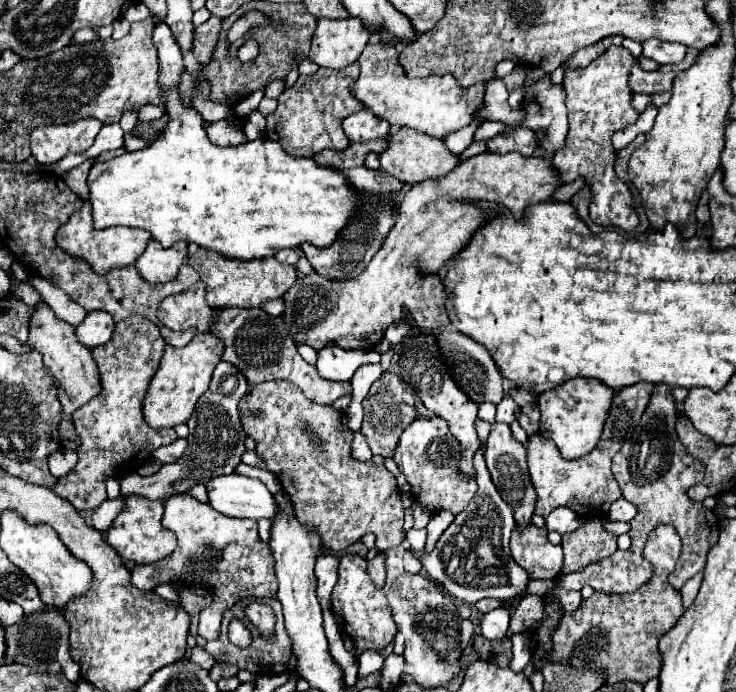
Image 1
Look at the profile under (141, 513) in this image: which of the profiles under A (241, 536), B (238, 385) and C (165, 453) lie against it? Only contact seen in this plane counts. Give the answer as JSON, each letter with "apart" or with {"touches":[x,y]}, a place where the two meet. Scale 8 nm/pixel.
{"A":{"touches":[170,530]},"B":{"touches":[124,506]},"C":"apart"}

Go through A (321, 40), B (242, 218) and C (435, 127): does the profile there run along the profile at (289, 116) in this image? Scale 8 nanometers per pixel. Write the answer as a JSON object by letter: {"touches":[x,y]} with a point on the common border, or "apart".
{"A":{"touches":[338,68]},"B":{"touches":[285,150]},"C":{"touches":[353,86]}}

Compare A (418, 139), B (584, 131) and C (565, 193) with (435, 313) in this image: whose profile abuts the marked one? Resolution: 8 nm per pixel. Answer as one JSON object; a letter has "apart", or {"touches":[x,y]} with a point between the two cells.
{"A":{"touches":[434,177]},"B":{"touches":[555,170]},"C":{"touches":[555,191]}}

